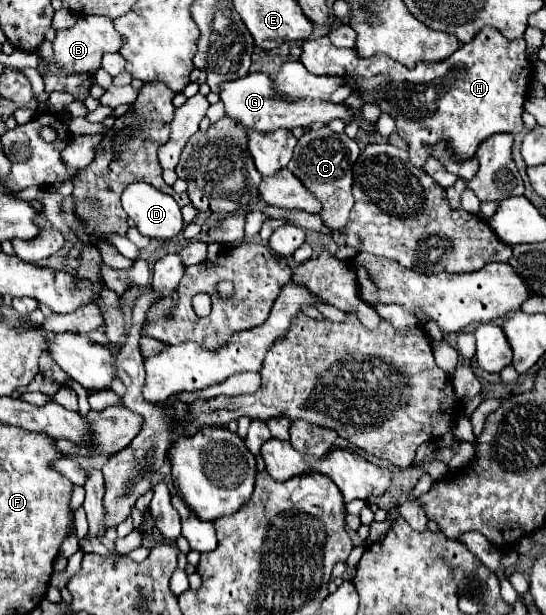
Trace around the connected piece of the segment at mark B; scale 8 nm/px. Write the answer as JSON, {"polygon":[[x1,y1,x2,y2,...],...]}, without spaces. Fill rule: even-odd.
{"polygon":[[82,16,82,18,78,18,78,22,72,28,56,32,56,38,52,42,54,56,42,68,38,68,38,72,40,72,40,76,46,76,46,74,90,74,100,68,100,60,106,52,118,52,120,46,122,46,122,38,110,18]]}

